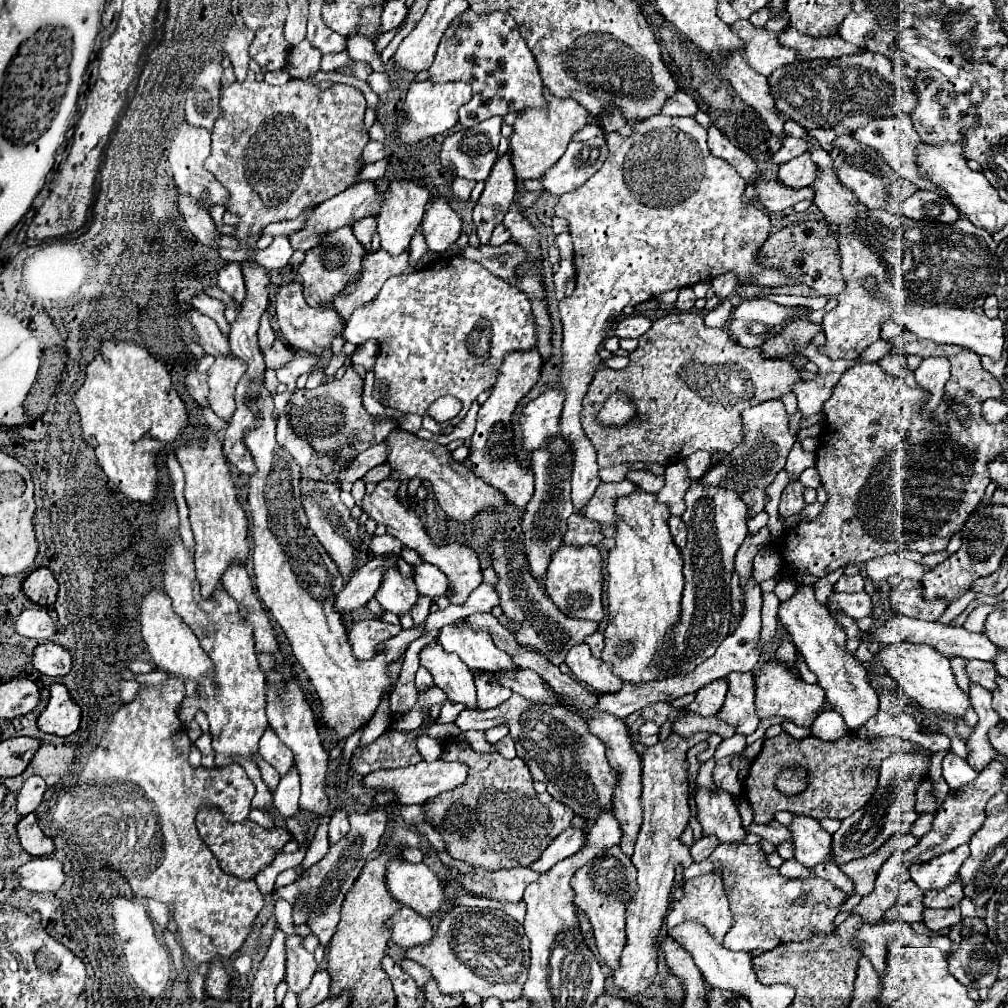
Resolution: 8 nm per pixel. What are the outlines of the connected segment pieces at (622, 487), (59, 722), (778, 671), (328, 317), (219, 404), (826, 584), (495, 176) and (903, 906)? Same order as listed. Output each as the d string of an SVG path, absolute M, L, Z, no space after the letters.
M627 479L619 483L601 483L595 495L591 497L591 503L587 503L587 507L583 509L583 515L603 525L615 525L619 519L619 515L615 513L615 501L635 491L637 491L637 485Z
M63 683L51 685L49 705L39 715L39 729L53 735L71 735L79 729L81 707L71 697L69 689Z
M767 661L759 673L755 675L755 709L759 719L769 717L785 717L787 721L793 721L799 727L811 727L825 705L825 691L819 685L807 685L797 677L797 673L791 673L785 665L777 661Z
M287 283L277 291L275 311L277 311L277 319L279 319L279 331L283 333L285 341L293 349L301 349L311 355L321 355L323 351L329 351L333 339L339 337L345 329L343 319L335 313L335 309L319 311L319 309L313 309L307 305L301 283Z
M225 357L217 359L209 369L209 403L211 409L225 421L235 413L235 385L245 373L245 363Z
M837 569L833 573L829 573L827 577L819 579L817 585L815 585L815 597L817 597L817 603L825 605L829 601L829 595L833 593L833 583L843 575L843 569Z
M507 151L505 155L495 159L495 165L491 169L491 175L487 177L485 189L473 209L473 223L479 235L479 241L483 245L489 243L491 231L495 225L499 225L511 207L513 199L517 193L515 185L515 171L511 163L511 153Z
M911 879L901 885L895 907L897 907L899 918L905 923L925 925L923 923L923 911L925 911L923 889L917 883L913 883Z

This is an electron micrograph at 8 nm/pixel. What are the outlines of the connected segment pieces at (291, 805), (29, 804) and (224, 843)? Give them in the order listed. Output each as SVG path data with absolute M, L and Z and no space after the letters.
M295 767L291 771L291 775L287 775L287 779L279 781L273 801L275 801L275 807L283 821L287 821L299 813L299 775L295 775Z
M39 775L29 777L29 779L23 783L21 791L19 791L19 797L17 797L17 811L19 811L21 815L33 813L33 811L39 807L39 803L43 801L45 787L47 787L47 785L45 785L45 779L41 779Z
M201 807L197 813L197 829L203 841L209 845L209 849L217 855L219 865L241 879L253 879L259 869L263 869L267 863L273 861L275 853L291 839L291 833L287 829L263 829L257 823L245 819L243 823L229 823L219 809L213 807Z

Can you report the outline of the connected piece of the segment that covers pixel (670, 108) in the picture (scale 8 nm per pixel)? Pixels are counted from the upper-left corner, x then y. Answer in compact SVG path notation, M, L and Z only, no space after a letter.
M677 91L671 99L667 99L663 107L663 115L671 115L671 117L695 117L697 111L699 105L693 101L693 97L689 97L683 91Z

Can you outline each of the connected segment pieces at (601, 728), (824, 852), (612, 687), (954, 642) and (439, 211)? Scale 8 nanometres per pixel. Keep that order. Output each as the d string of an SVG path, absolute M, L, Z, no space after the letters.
M599 713L597 719L593 719L589 723L589 731L593 735L597 735L607 745L607 759L609 759L611 767L615 767L615 771L619 771L619 775L621 775L621 783L615 789L615 817L621 823L621 829L623 829L623 835L625 835L623 843L621 843L621 851L631 857L633 855L635 837L637 837L641 821L643 821L643 807L641 807L641 801L639 801L639 791L641 791L641 757L631 747L627 725L619 717L607 715L607 713Z
M797 815L791 823L795 859L805 867L815 867L819 863L831 861L831 835L819 827L819 821L811 817Z
M587 643L573 645L565 655L565 663L579 681L591 685L597 693L615 693L623 685L611 673L609 663L591 655L591 649L589 649Z
M895 615L889 619L885 625L877 627L871 633L871 641L877 643L899 643L899 641L911 641L911 643L927 643L933 645L937 651L943 651L947 657L965 657L965 659L983 659L991 661L999 655L999 647L987 639L983 633L969 633L963 627L949 627L941 623L931 623L931 621L919 621L919 619L909 619L905 615Z
M441 195L435 199L425 211L423 217L423 235L427 239L427 245L431 251L443 253L449 245L453 245L461 235L461 219L457 213L449 207L449 199Z

